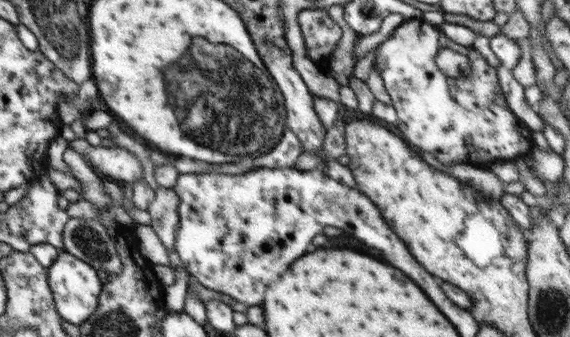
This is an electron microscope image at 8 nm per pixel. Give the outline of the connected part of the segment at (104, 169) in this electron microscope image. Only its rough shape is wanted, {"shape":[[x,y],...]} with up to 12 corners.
{"shape":[[86,138],[68,148],[86,155],[102,178],[121,185],[144,180],[140,161],[126,148]]}

